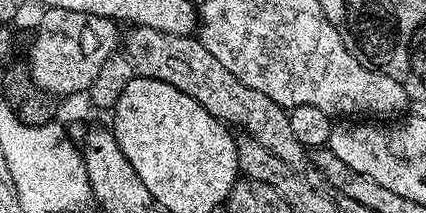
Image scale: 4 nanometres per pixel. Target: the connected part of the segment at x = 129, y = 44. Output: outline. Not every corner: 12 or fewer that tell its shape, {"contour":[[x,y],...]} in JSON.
{"contour":[[130,27],[133,71],[195,98],[298,170],[288,111],[196,35]]}

